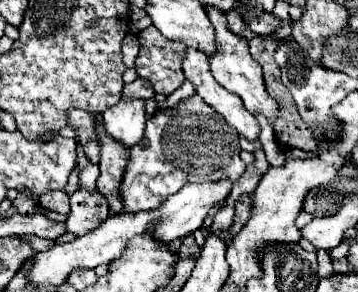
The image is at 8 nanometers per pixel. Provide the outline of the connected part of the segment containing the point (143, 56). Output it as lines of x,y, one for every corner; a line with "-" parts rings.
152,25
138,33
140,53
136,57
136,71
140,77
148,79
156,93
170,95
184,81
182,61
186,45
176,43
160,35

